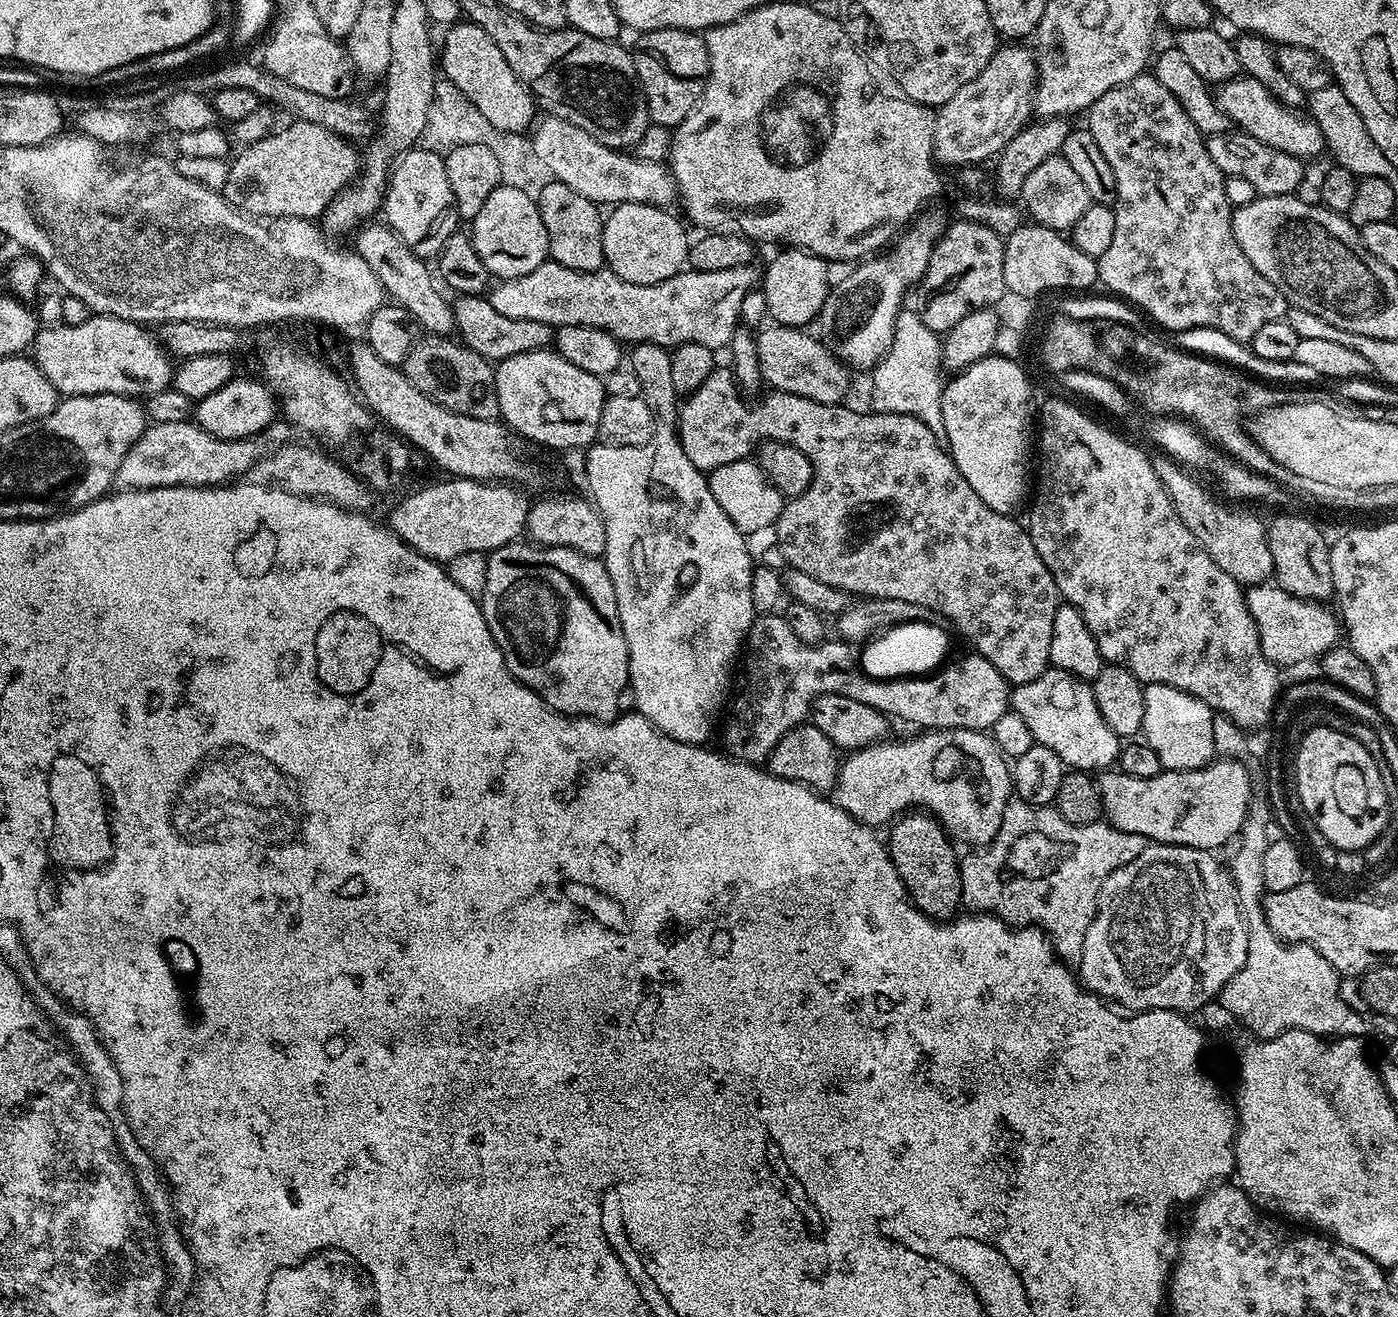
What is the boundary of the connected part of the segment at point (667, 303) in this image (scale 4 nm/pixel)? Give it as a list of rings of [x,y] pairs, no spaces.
[[[547,259],[542,266],[538,266],[538,270],[530,270],[530,274],[522,274],[522,278],[510,278],[502,280],[491,285],[490,291],[486,298],[490,302],[490,306],[494,306],[494,310],[498,310],[498,314],[506,314],[506,318],[530,318],[530,322],[546,322],[551,324],[553,329],[562,326],[594,326],[598,330],[606,330],[610,335],[616,337],[617,340],[625,345],[633,344],[657,344],[666,349],[674,349],[679,344],[697,344],[698,346],[706,346],[713,350],[727,349],[732,343],[732,336],[735,334],[740,324],[740,307],[742,306],[742,298],[746,298],[746,294],[754,291],[758,284],[758,272],[755,272],[752,264],[746,266],[734,266],[730,270],[710,270],[709,272],[698,272],[695,270],[683,270],[673,277],[666,278],[654,285],[635,285],[632,282],[626,282],[614,273],[607,266],[600,268],[596,272],[579,272],[578,270],[570,270],[566,266],[562,266],[554,259]]]

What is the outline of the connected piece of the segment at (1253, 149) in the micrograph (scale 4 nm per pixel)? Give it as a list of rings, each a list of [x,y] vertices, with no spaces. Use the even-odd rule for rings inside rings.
[[[1229,130],[1207,137],[1206,143],[1210,158],[1214,158],[1214,166],[1218,166],[1225,177],[1233,176],[1250,182],[1257,196],[1293,195],[1299,184],[1306,179],[1305,161],[1286,154],[1286,150],[1276,150],[1274,146],[1266,146],[1266,142],[1258,142],[1258,138],[1254,138],[1249,132]]]

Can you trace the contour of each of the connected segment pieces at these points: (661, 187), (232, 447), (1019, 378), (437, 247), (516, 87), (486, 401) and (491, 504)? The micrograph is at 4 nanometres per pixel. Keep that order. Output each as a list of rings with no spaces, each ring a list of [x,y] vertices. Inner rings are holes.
[[[551,114],[543,118],[545,120],[535,125],[530,137],[535,153],[550,166],[553,180],[562,181],[570,190],[578,190],[582,198],[590,198],[598,206],[646,203],[667,209],[677,203],[676,179],[667,163],[638,160],[627,151],[608,148],[570,122]]]
[[[277,418],[269,428],[245,440],[219,440],[199,428],[191,419],[182,422],[149,423],[144,433],[130,446],[122,466],[118,466],[115,487],[120,490],[133,488],[161,488],[162,486],[191,486],[211,488],[239,481],[251,473],[253,466],[274,450],[293,439],[294,429],[287,420]]]
[[[993,354],[959,369],[952,381],[943,385],[941,394],[942,419],[945,423],[946,445],[952,461],[958,466],[962,478],[970,482],[974,494],[1003,516],[1012,516],[1020,503],[1025,503],[1030,492],[1028,463],[1034,460],[1034,404],[1032,384],[1024,368],[1015,359]]]
[[[413,146],[395,161],[388,177],[388,190],[384,193],[382,216],[386,223],[395,230],[398,238],[414,250],[414,254],[425,258],[439,257],[442,246],[458,231],[461,223],[460,215],[454,202],[454,190],[450,190],[450,178],[446,178],[444,157],[438,153],[431,153],[421,146]]]
[[[457,22],[445,32],[448,33],[444,36],[444,53],[441,51],[438,56],[443,79],[453,82],[462,94],[478,108],[479,113],[498,130],[527,133],[537,119],[537,101],[534,99],[532,91],[520,81],[518,74],[514,74],[514,70],[510,70],[510,62],[506,62],[506,58],[502,58],[502,50],[498,50],[494,38],[490,38],[490,34],[486,34],[486,30],[482,30],[477,24],[471,22]]]
[[[431,334],[417,339],[402,367],[406,378],[410,378],[410,382],[414,382],[418,390],[422,390],[422,394],[434,398],[434,402],[438,402],[446,410],[483,420],[493,419],[500,411],[493,365],[485,356],[480,356],[473,348],[455,339]]]
[[[440,479],[444,480],[402,497],[386,517],[393,534],[418,554],[447,562],[458,558],[458,554],[493,552],[495,548],[519,541],[525,535],[530,500],[520,493],[523,491],[519,487],[507,482]]]

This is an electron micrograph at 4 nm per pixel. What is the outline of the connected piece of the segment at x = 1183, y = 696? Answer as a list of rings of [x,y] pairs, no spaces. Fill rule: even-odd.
[[[1145,684],[1144,702],[1146,712],[1142,714],[1143,743],[1158,754],[1161,769],[1185,772],[1205,768],[1217,755],[1213,735],[1213,711],[1209,704],[1194,698],[1189,692],[1165,684]]]

